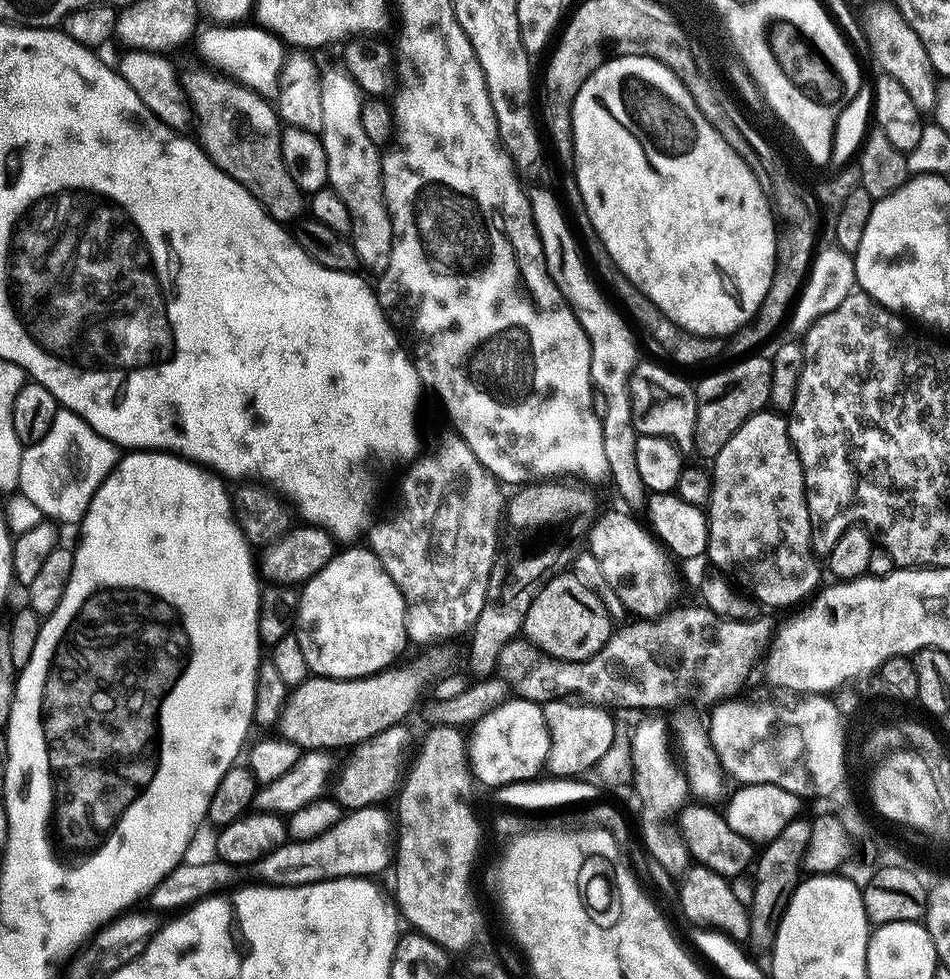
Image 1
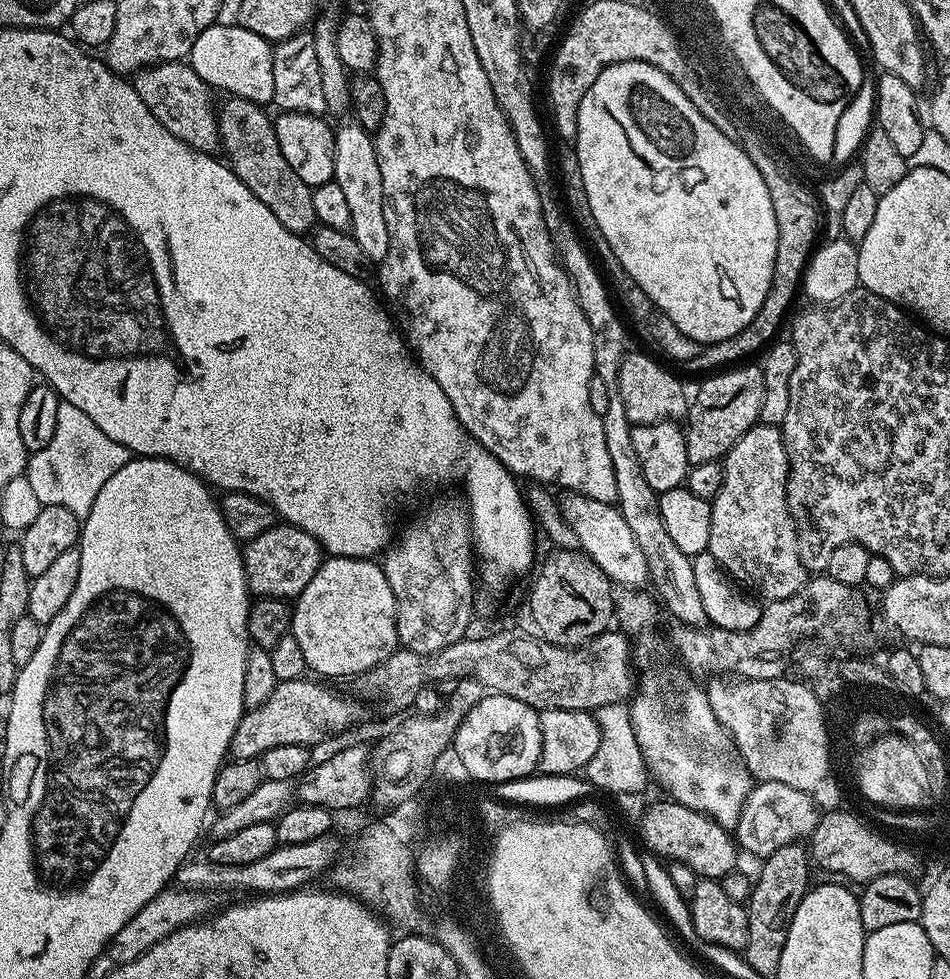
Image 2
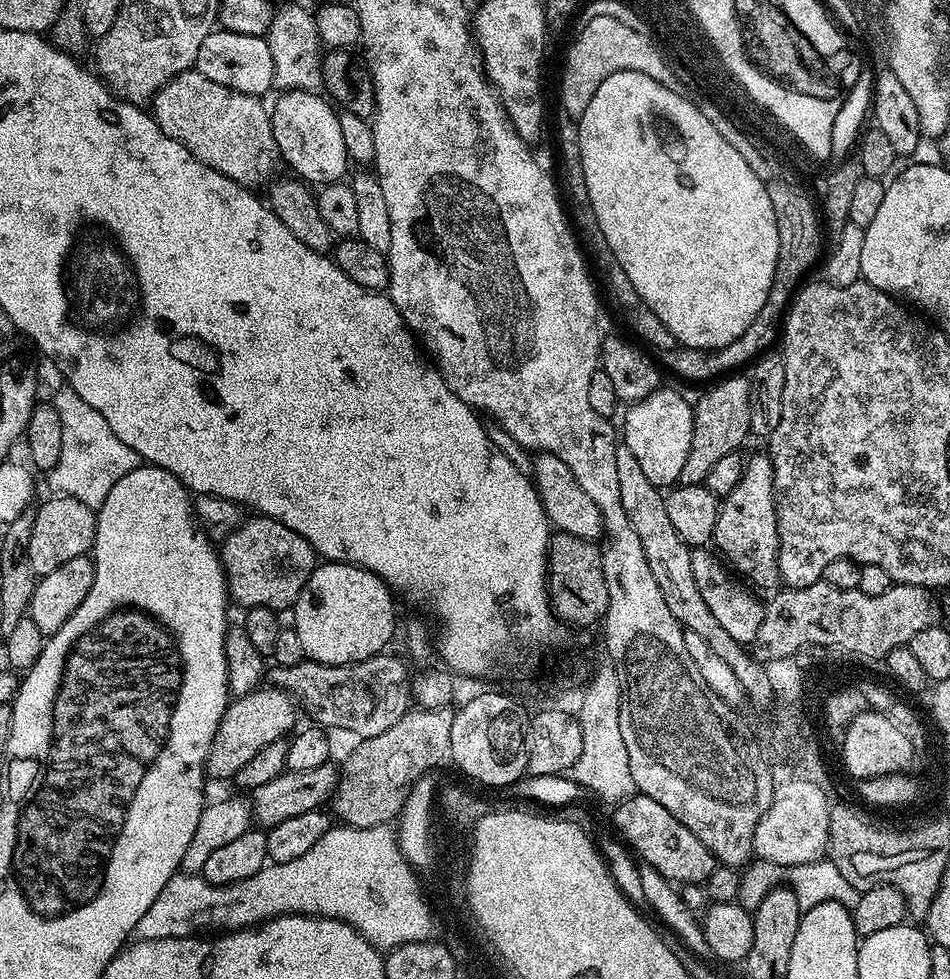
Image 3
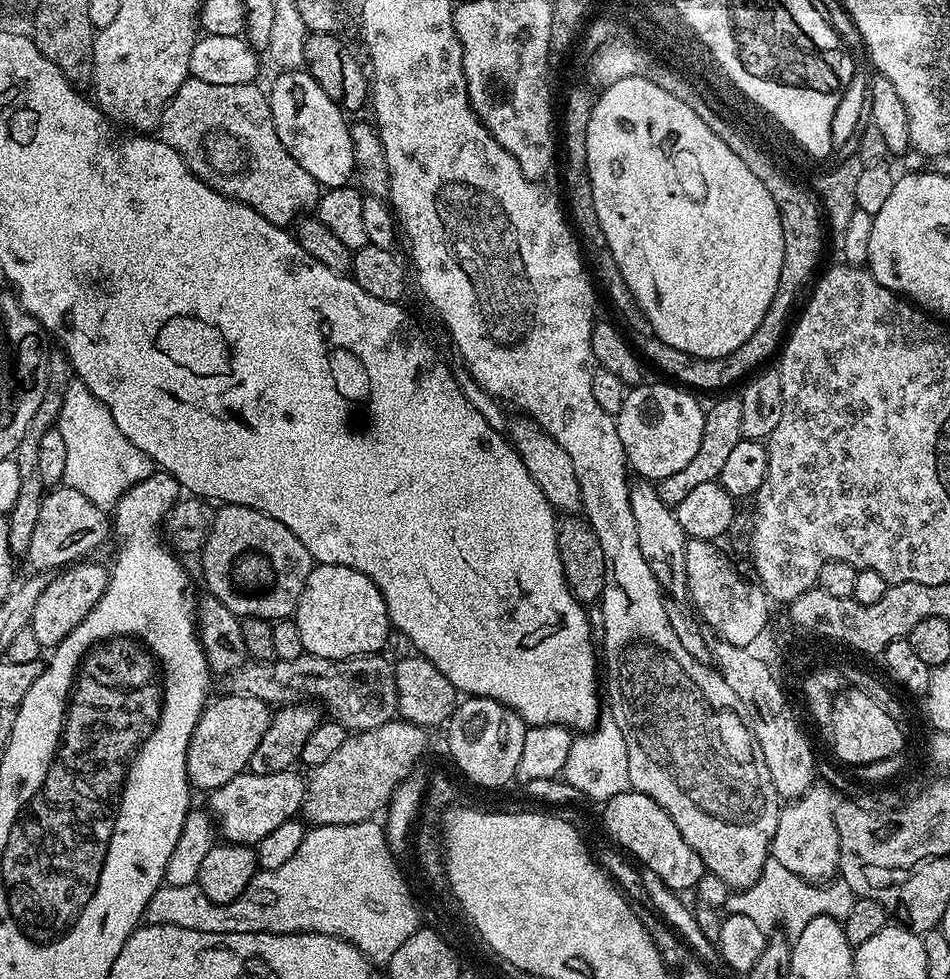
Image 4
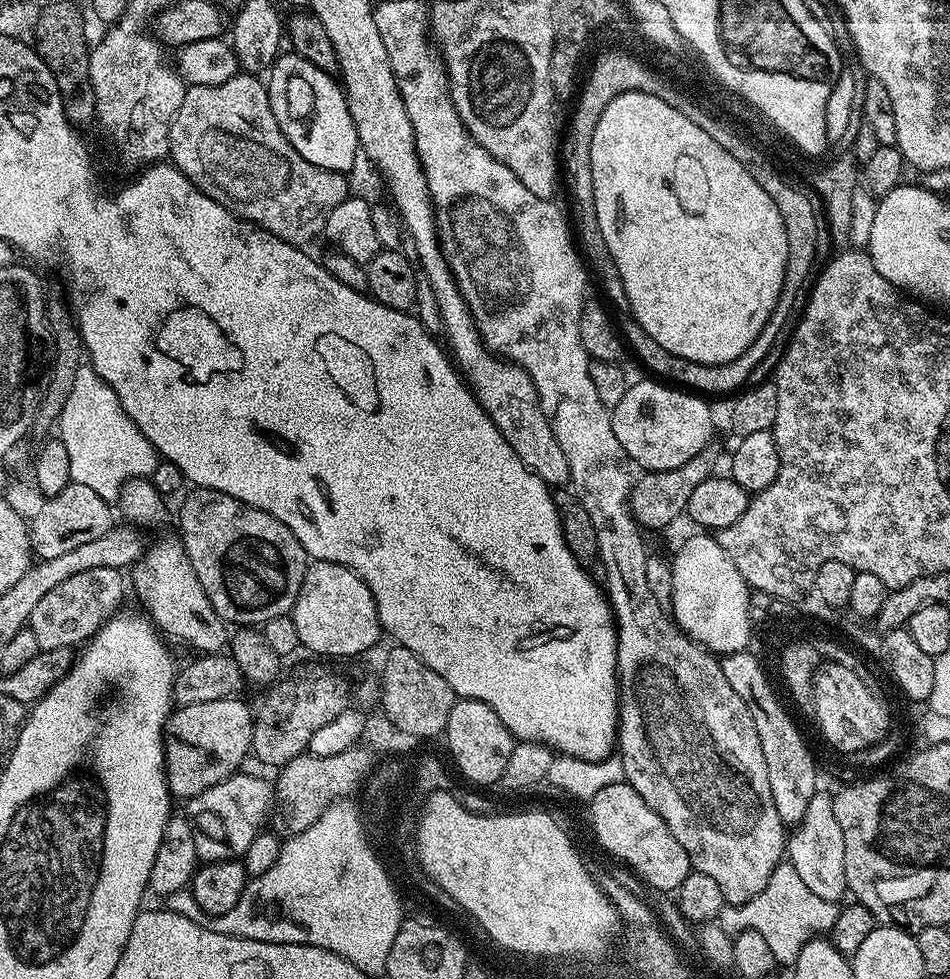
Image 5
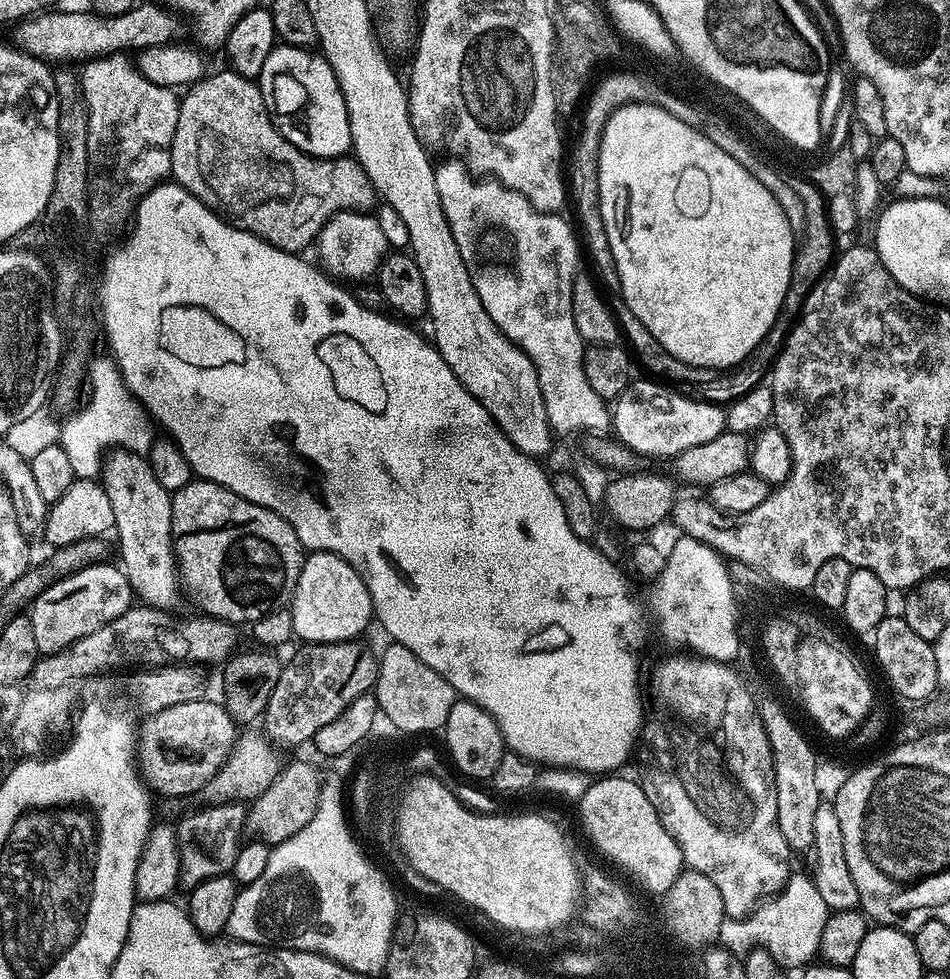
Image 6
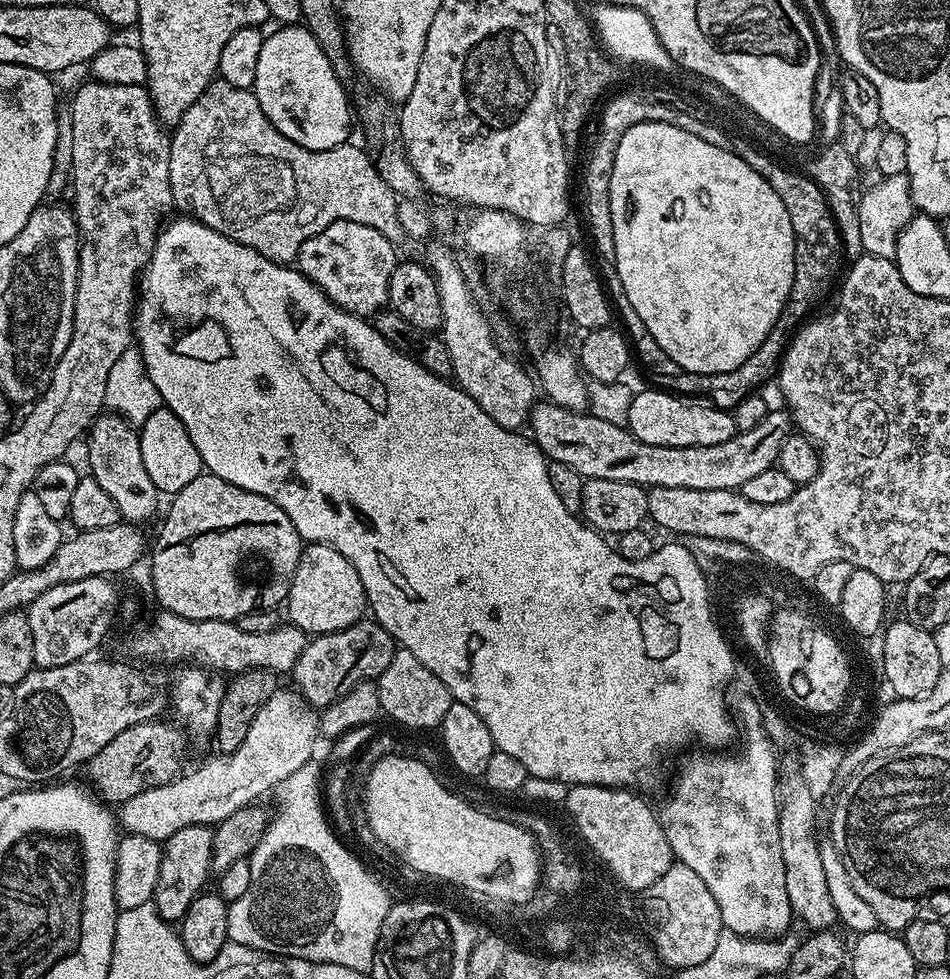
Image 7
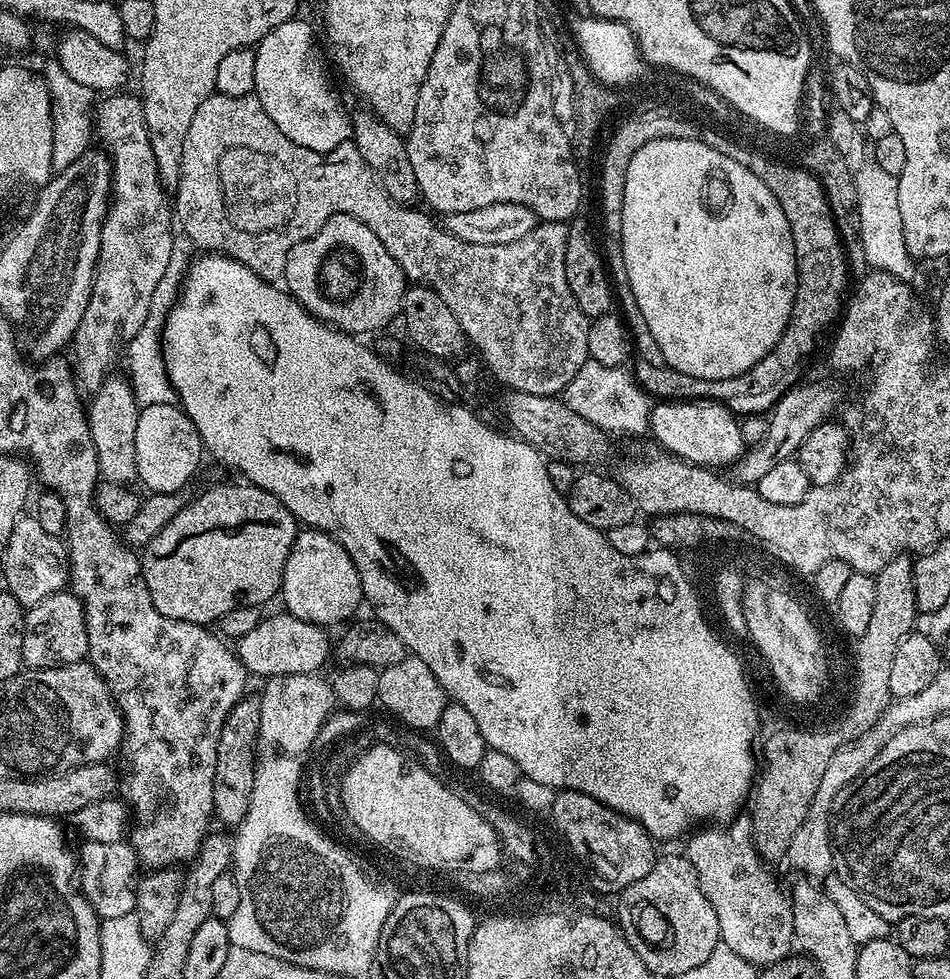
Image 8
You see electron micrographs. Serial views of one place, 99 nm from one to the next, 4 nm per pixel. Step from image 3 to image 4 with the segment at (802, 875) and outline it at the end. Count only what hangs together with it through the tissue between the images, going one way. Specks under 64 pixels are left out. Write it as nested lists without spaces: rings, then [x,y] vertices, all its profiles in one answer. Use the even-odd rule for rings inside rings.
[[[770,858],[758,882],[754,882],[754,886],[749,888],[733,891],[724,904],[723,911],[729,916],[742,914],[746,918],[754,918],[754,922],[758,922],[758,926],[765,930],[772,930],[775,924],[784,924],[783,935],[795,938],[819,916],[844,921],[856,899],[858,899],[856,893],[850,890],[850,886],[842,878],[833,879],[827,886],[820,882],[809,882],[798,874],[786,870],[782,862]]]

